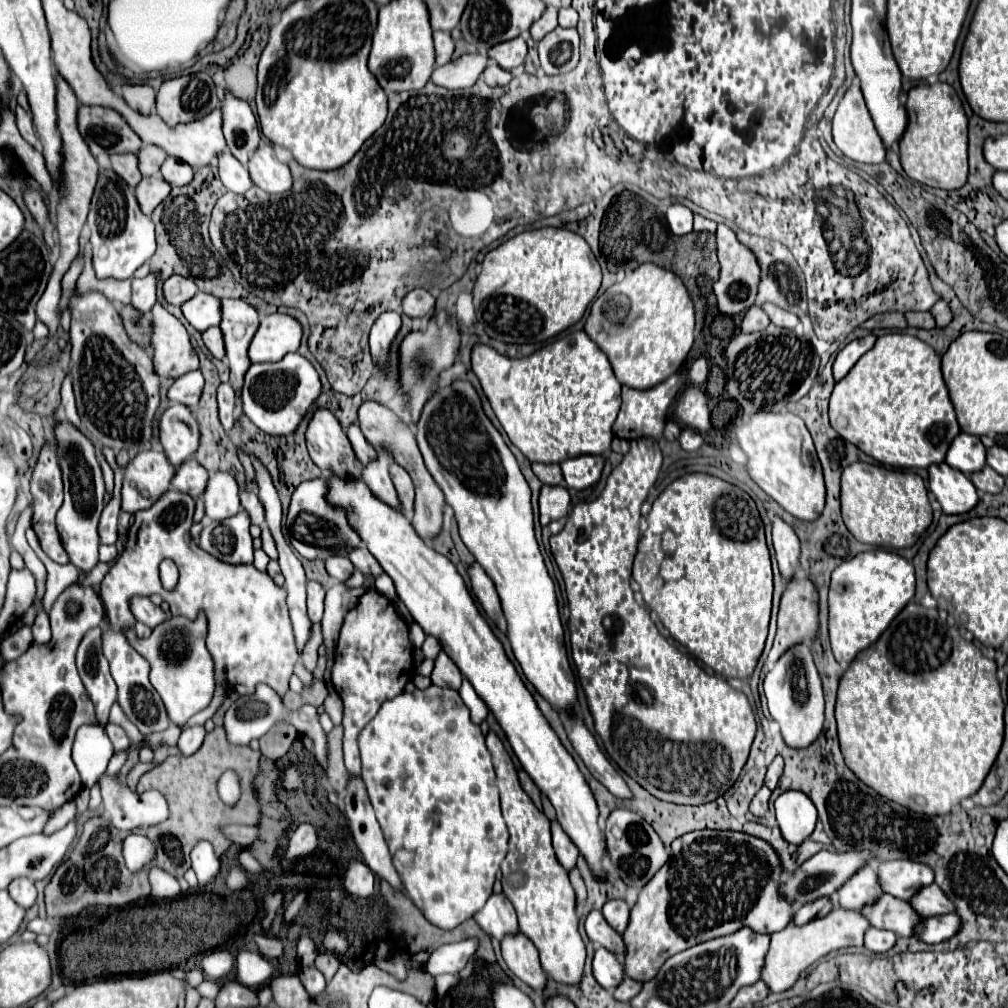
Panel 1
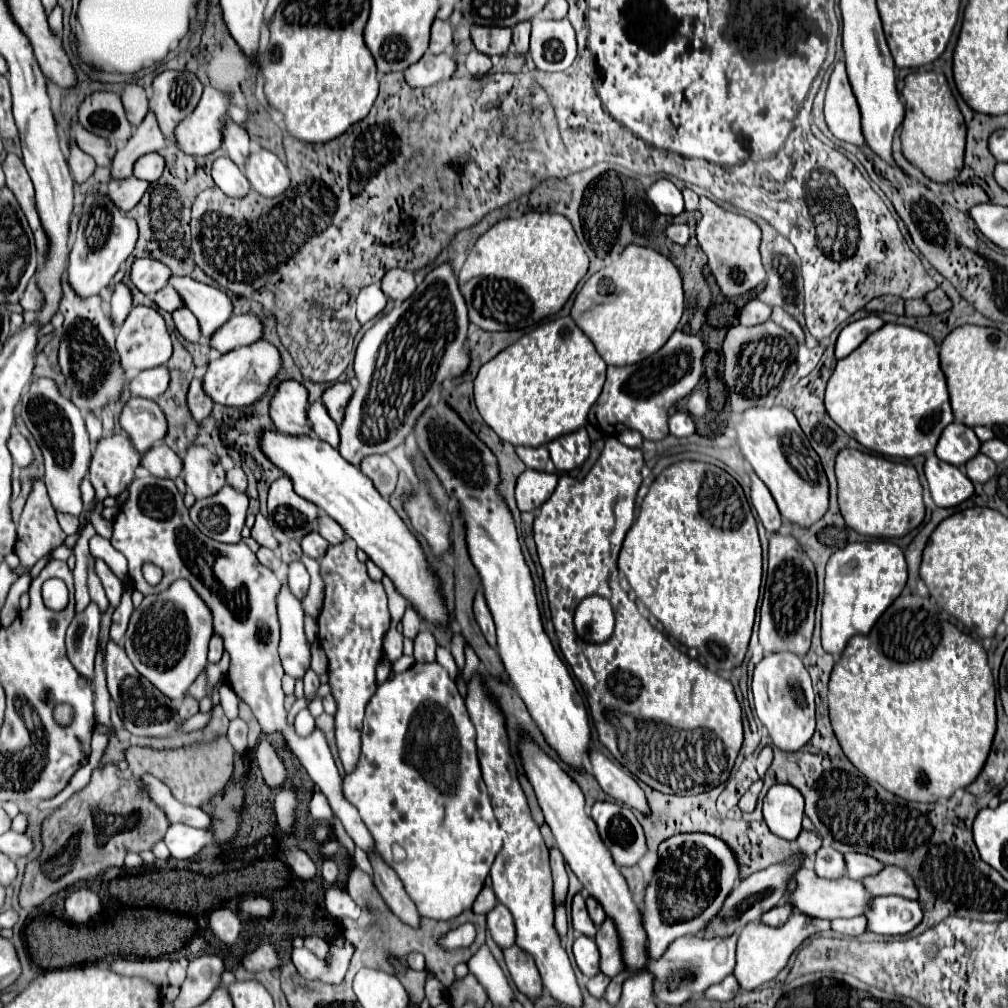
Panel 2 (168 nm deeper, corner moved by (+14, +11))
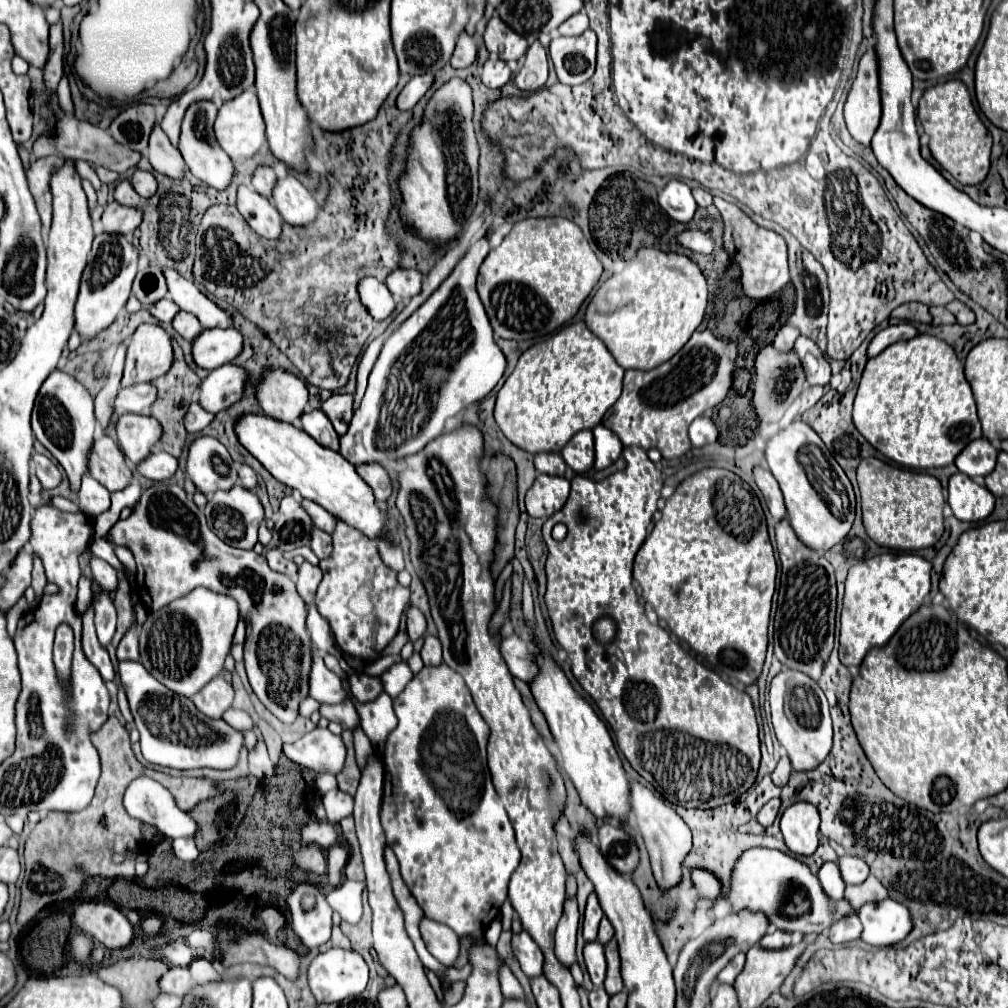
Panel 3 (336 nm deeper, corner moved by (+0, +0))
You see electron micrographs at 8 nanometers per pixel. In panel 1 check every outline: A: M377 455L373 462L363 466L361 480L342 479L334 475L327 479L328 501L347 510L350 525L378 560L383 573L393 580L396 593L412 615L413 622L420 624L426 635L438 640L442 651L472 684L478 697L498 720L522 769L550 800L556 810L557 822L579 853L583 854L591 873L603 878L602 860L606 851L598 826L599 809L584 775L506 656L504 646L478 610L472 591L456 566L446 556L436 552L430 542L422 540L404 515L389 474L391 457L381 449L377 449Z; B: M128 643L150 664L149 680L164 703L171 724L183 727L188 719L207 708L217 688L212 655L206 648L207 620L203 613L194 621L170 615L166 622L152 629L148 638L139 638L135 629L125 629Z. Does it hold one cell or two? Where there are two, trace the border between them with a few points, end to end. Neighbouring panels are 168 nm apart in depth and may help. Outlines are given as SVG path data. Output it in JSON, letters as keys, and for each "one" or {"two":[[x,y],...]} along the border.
{"A":{"two":[[361,479],[380,500],[402,512]]},"B":"one"}

